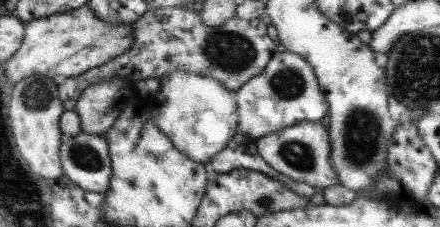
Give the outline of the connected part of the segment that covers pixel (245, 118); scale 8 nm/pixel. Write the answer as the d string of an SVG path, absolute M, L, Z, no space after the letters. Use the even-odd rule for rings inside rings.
M275 51L267 67L244 83L234 95L239 115L237 133L255 141L299 122L325 122L328 116L328 104L313 68L299 54L290 51Z

